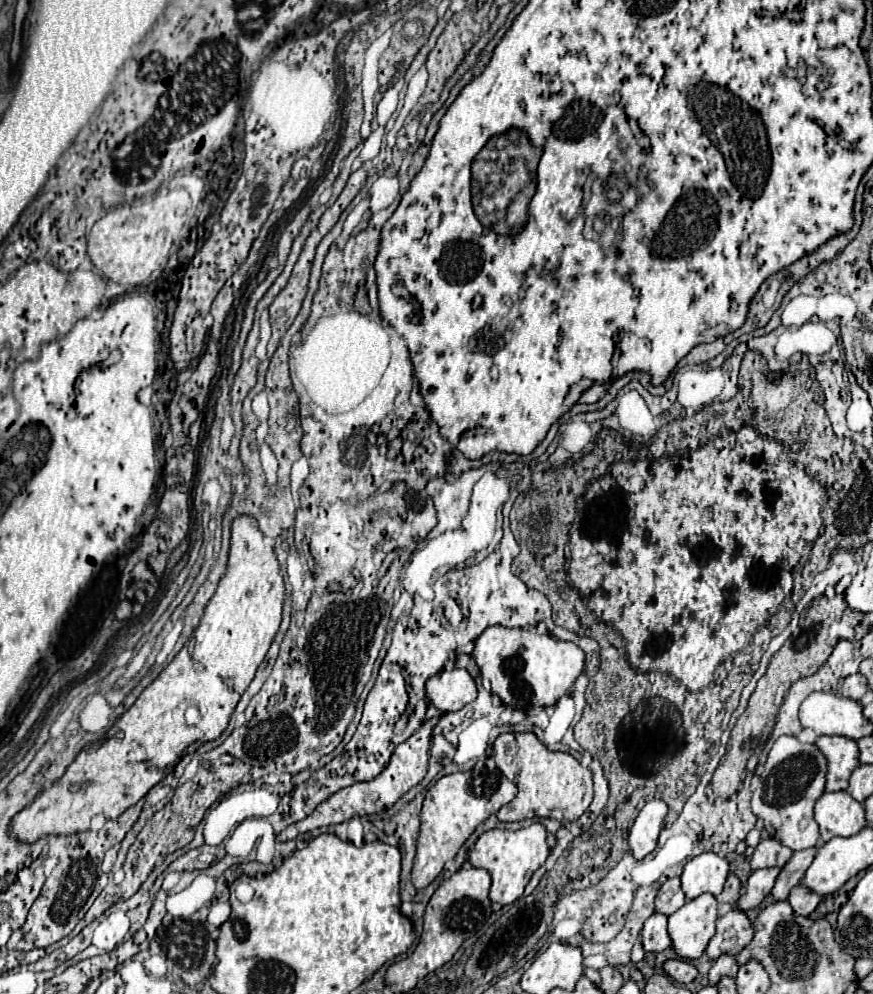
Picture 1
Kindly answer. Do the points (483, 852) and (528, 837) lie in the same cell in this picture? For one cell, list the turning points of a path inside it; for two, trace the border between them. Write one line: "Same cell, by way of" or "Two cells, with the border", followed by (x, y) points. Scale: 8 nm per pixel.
Same cell, by way of (484, 857), (491, 853), (499, 853)

